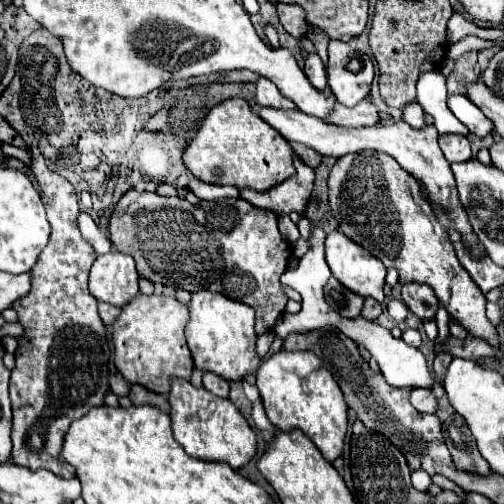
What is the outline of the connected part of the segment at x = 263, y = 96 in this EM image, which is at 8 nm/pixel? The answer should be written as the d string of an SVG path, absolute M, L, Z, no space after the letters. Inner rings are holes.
M257 79L255 81L255 101L265 107L281 107L281 109L293 109L295 105L285 99L279 89L269 79Z

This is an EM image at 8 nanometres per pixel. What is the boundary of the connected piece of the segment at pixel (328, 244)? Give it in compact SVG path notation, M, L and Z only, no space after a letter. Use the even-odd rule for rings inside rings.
M331 231L327 235L327 241L325 241L325 259L327 259L327 265L331 267L331 273L333 277L343 283L349 291L357 293L357 295L363 295L363 297L373 297L377 299L379 303L383 303L385 294L383 291L383 285L385 285L385 265L373 257L365 247L357 245L355 241L351 241L349 237L345 237L341 231Z

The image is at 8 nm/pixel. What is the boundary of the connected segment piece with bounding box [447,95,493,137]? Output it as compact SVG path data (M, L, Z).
M449 95L447 97L447 105L451 109L451 113L477 137L483 137L487 133L493 131L493 123L481 113L481 109L477 105L473 105L467 97L463 95Z

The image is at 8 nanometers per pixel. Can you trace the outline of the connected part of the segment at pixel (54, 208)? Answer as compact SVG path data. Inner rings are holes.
M33 149L33 173L41 185L41 201L47 209L47 219L51 223L51 237L43 253L39 255L33 267L33 287L29 295L21 297L13 309L19 313L19 323L25 327L25 335L19 337L19 347L15 351L17 365L11 371L11 405L13 405L13 461L27 469L49 469L59 477L75 477L75 469L67 463L61 463L59 451L63 445L63 435L71 421L83 417L93 405L103 405L103 395L109 389L109 357L111 345L105 331L105 325L97 313L97 299L89 293L89 269L97 257L91 245L81 239L77 227L79 203L73 185L49 171L45 167L43 155Z

